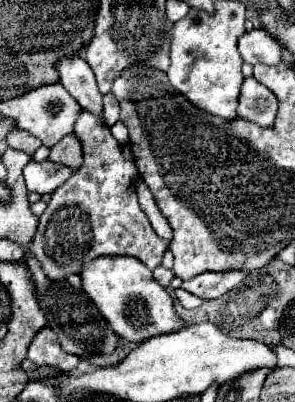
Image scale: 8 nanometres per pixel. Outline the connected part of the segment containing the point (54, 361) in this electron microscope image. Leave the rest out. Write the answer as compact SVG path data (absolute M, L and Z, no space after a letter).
M44 327L34 335L32 343L28 345L26 357L34 365L48 365L48 367L64 369L64 371L74 369L80 361L76 355L70 355L70 353L62 351L60 341L58 341L56 333L50 327Z

